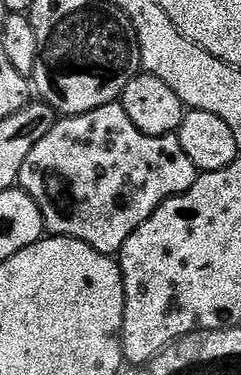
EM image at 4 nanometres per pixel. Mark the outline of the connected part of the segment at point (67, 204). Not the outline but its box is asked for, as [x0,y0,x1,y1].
[18,101,197,256]

